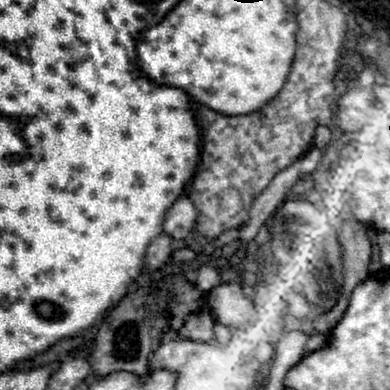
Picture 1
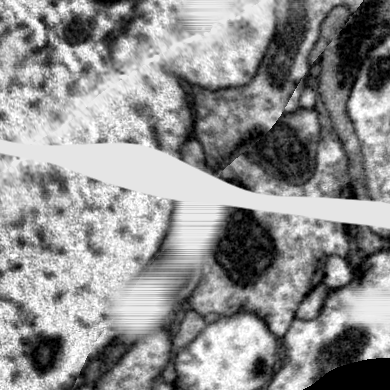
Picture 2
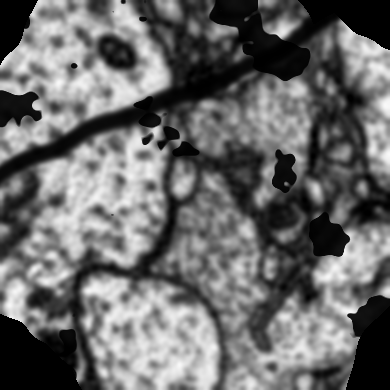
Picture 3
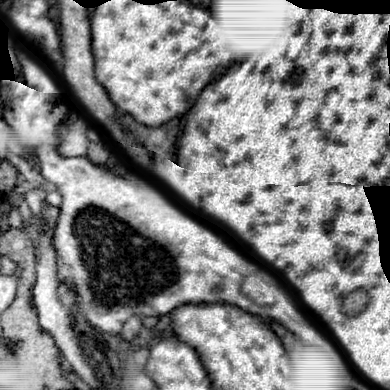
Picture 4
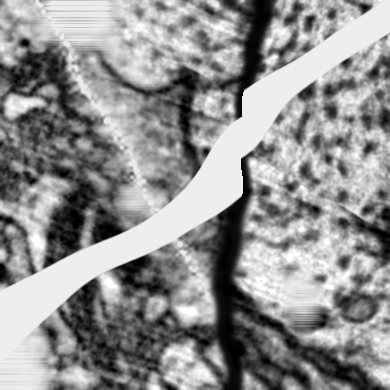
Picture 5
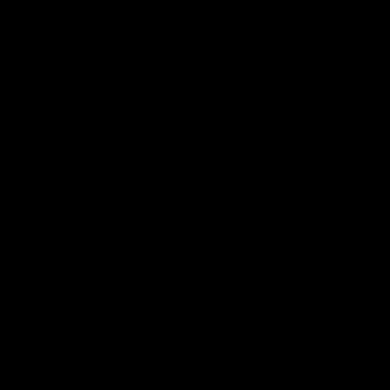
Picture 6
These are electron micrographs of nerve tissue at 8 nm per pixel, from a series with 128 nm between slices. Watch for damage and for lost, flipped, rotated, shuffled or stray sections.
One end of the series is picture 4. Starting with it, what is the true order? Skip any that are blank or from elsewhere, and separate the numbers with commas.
4, 5, 1, 3, 2

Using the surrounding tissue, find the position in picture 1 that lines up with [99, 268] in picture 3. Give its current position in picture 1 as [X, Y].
[152, 82]

